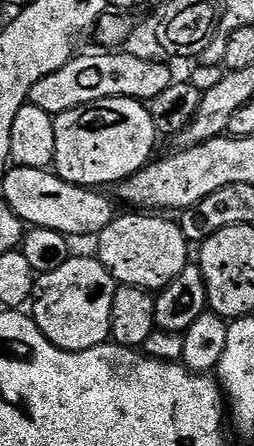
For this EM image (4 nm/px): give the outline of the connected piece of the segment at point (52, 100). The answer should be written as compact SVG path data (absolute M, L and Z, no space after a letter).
M106 50L103 51L103 56L75 55L73 60L60 66L56 74L48 74L48 78L40 78L40 82L32 86L29 103L55 117L62 112L83 108L86 104L104 98L123 96L148 102L156 98L156 94L168 90L170 85L175 83L176 76L168 65L161 64L158 60L145 60L142 56L133 56L130 52L122 51L126 50Z

